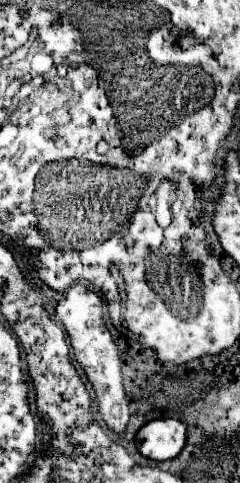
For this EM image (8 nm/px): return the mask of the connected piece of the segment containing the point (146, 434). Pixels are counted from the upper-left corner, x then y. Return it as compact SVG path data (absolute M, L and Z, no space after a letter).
M150 421L136 433L136 449L152 461L174 459L186 443L186 425L180 421Z

